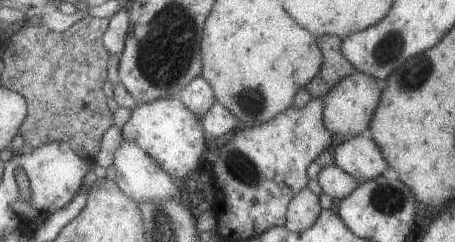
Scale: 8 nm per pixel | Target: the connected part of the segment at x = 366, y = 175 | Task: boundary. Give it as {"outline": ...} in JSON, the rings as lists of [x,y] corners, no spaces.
{"outline":[[[362,135],[347,140],[334,151],[336,165],[358,180],[377,178],[389,169],[379,145]]]}

